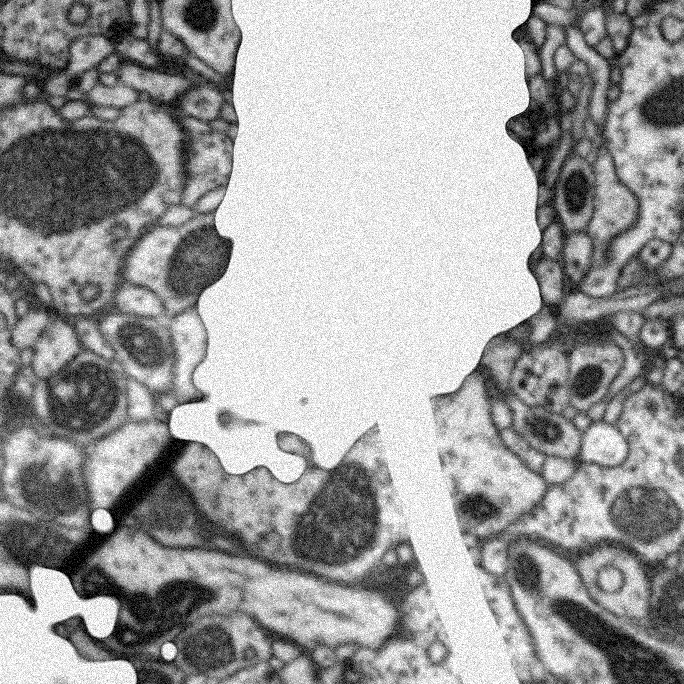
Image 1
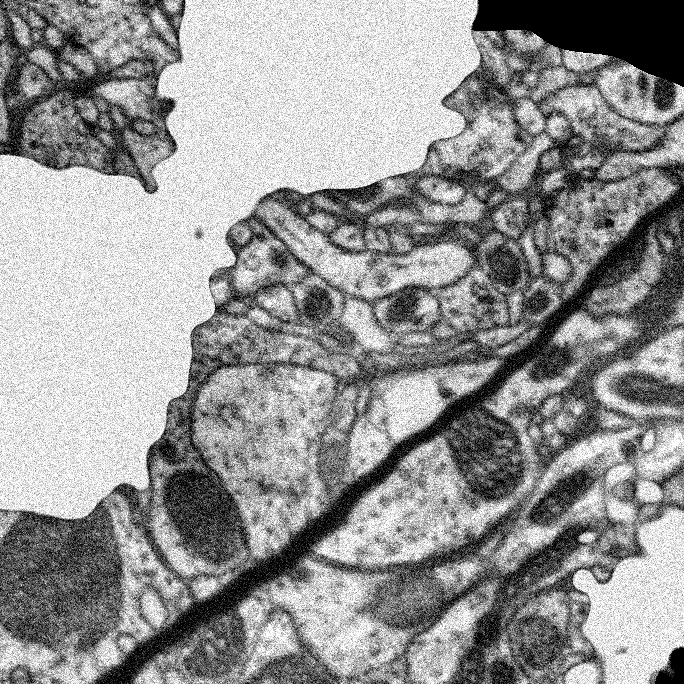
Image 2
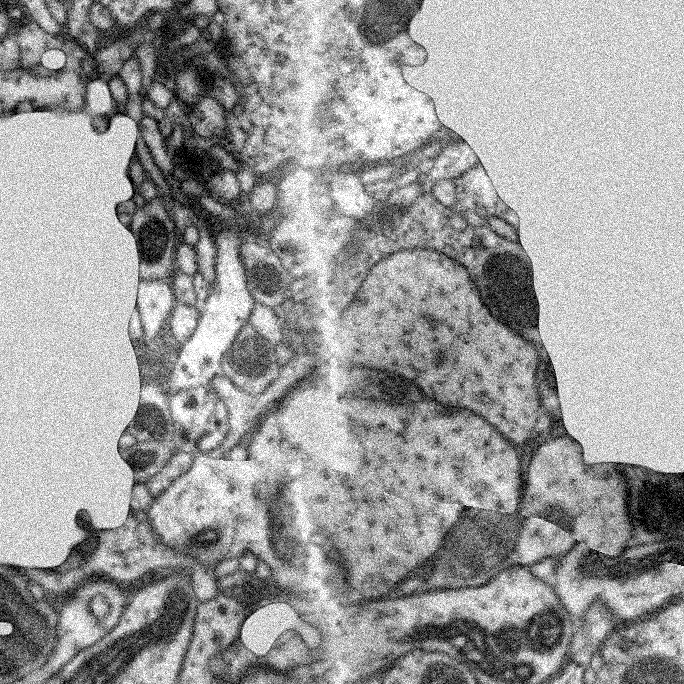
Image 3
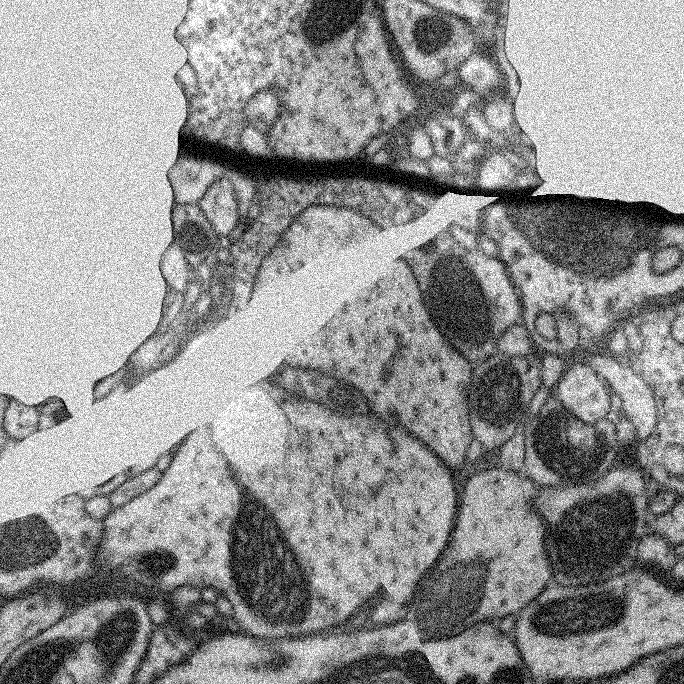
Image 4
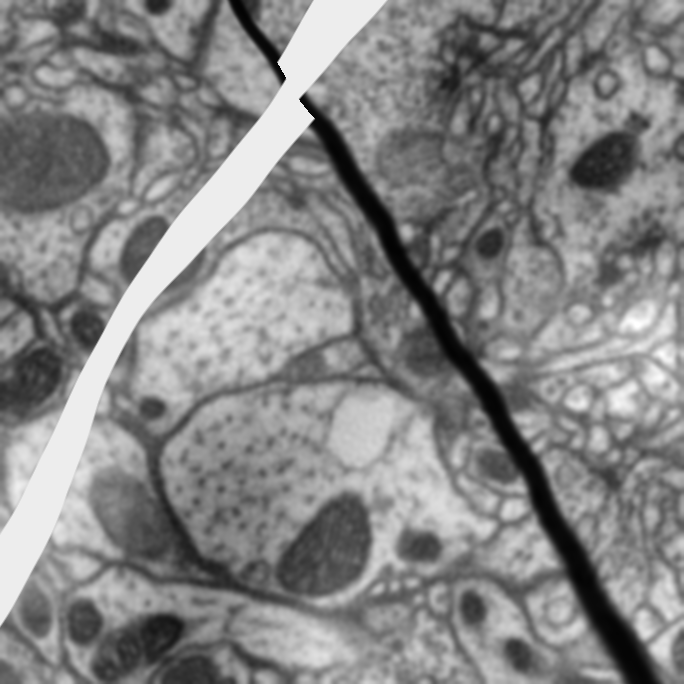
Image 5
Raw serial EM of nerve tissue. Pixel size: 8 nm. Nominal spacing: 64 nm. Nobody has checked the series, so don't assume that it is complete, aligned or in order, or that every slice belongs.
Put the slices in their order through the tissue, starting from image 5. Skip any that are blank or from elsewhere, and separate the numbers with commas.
5, 1, 3, 4, 2

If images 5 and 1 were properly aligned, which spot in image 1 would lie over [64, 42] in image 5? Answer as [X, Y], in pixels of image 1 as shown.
[119, 62]

